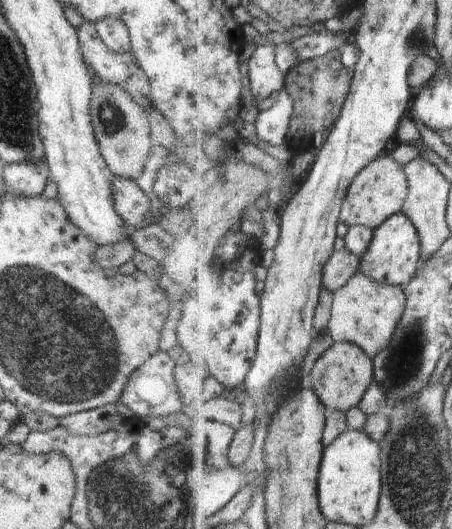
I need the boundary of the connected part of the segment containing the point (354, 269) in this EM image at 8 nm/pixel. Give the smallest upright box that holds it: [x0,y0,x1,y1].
[324,248,361,291]

